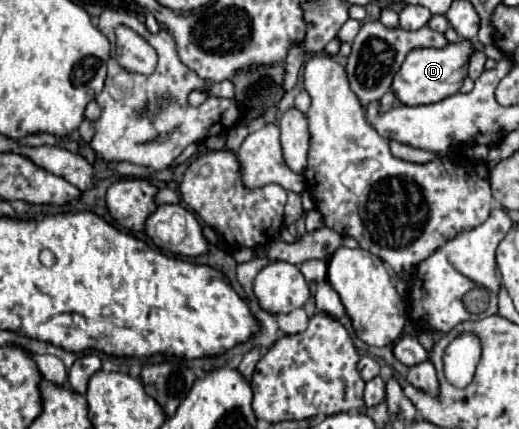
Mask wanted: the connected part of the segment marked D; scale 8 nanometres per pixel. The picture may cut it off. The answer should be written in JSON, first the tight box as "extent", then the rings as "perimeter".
{"extent":[392,40,472,106],"perimeter":[[[460,40],[458,44],[448,44],[446,48],[420,48],[410,50],[402,68],[398,70],[392,90],[398,104],[404,106],[422,106],[422,104],[434,104],[448,96],[454,96],[464,78],[468,76],[468,56],[472,52],[472,42]]]}

